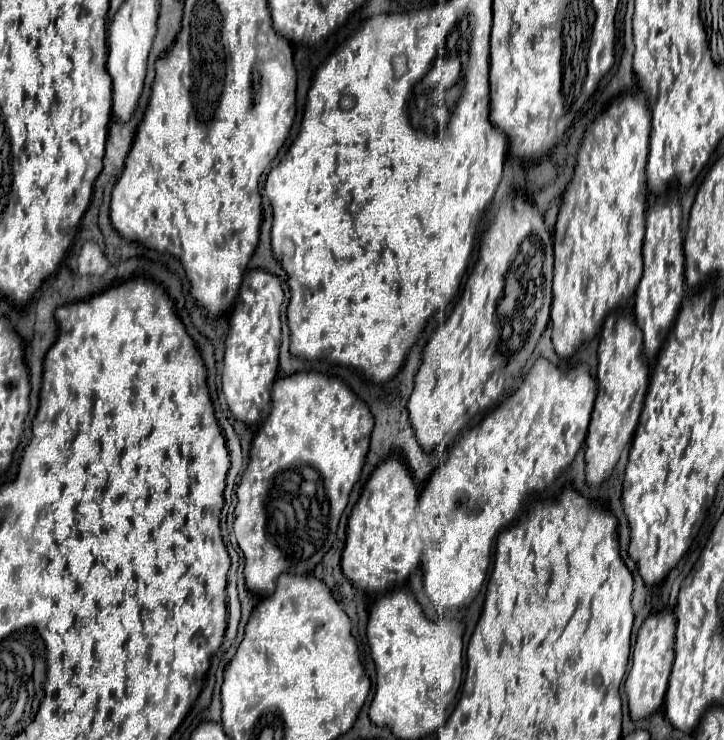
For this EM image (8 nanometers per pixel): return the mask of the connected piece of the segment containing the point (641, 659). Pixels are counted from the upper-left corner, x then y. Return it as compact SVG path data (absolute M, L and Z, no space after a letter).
M660 611L650 615L638 631L638 641L634 647L634 667L630 669L624 683L624 689L628 693L630 717L634 721L650 717L664 701L670 669L674 663L674 633L676 633L676 619L670 611Z

